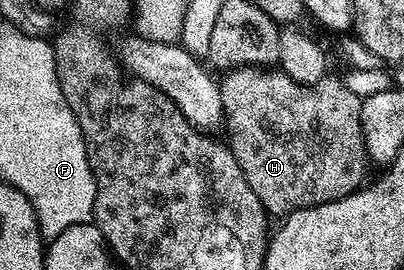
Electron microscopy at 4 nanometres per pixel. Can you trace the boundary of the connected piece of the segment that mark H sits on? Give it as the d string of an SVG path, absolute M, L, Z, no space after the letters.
M273 66L237 67L222 76L225 77L219 80L221 114L223 128L229 131L229 149L235 162L239 162L239 170L243 170L243 178L247 178L247 186L255 190L255 198L259 198L270 217L284 218L295 210L335 202L366 183L362 99L351 92L344 79L336 80L333 74L326 74L314 84L300 84Z

